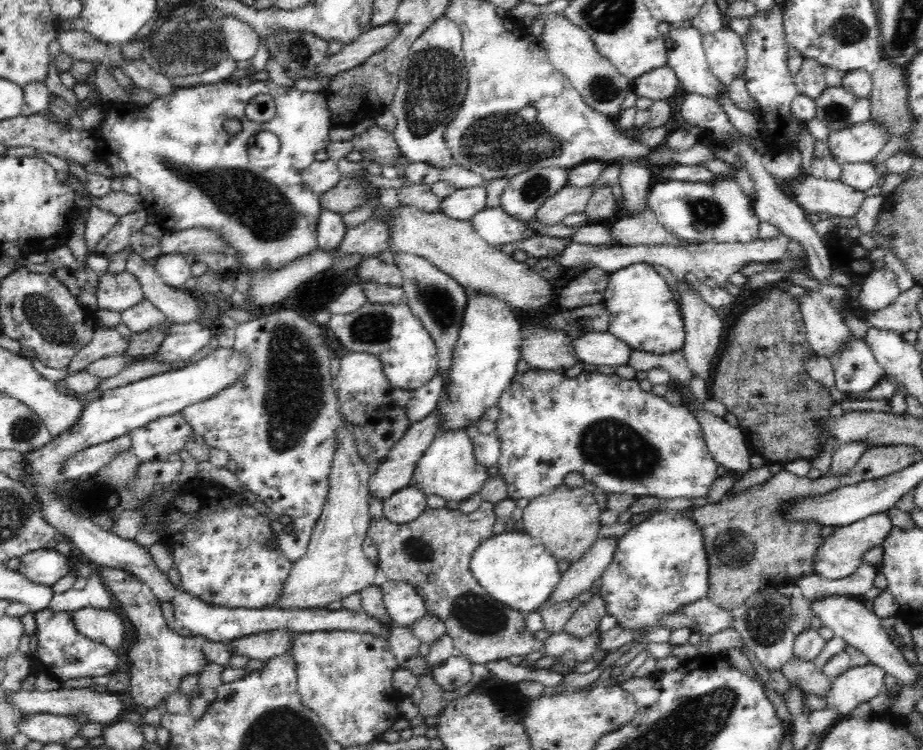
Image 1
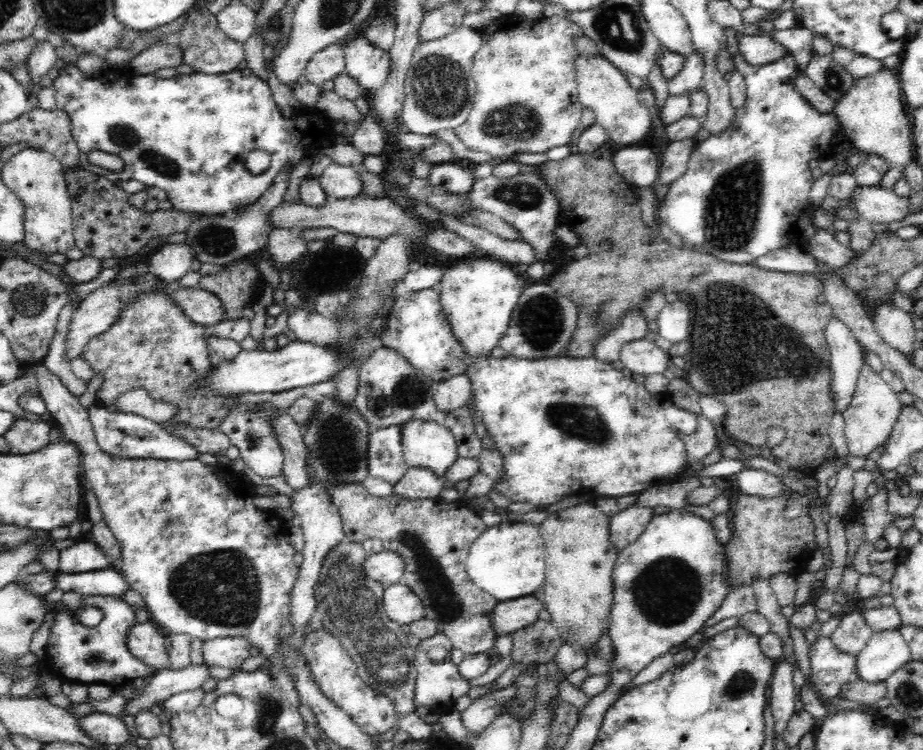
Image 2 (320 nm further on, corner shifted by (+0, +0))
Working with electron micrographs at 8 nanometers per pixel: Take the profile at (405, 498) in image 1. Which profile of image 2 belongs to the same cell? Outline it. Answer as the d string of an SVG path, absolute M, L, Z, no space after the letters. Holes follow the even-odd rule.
M408 467L404 476L393 485L393 493L410 500L435 499L444 488L442 478L428 469Z

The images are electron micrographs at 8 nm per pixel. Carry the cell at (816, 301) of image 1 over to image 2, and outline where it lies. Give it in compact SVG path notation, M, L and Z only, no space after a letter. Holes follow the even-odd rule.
M864 361L857 374L856 390L853 392L848 408L843 412L844 434L849 454L866 458L872 450L884 445L896 424L897 415L900 414L902 406L898 393L892 391L880 377L880 372L874 372Z

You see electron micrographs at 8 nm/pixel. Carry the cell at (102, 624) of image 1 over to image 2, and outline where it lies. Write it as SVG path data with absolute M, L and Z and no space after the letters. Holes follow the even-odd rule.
M150 622L133 624L125 634L125 646L128 652L139 658L154 671L170 669L170 655L166 650L166 639L160 630Z

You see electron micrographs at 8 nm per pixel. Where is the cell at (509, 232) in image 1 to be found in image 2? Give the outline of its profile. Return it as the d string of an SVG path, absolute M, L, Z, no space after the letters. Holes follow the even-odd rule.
M456 161L431 165L430 182L451 194L468 198L474 177L472 171L460 167Z

